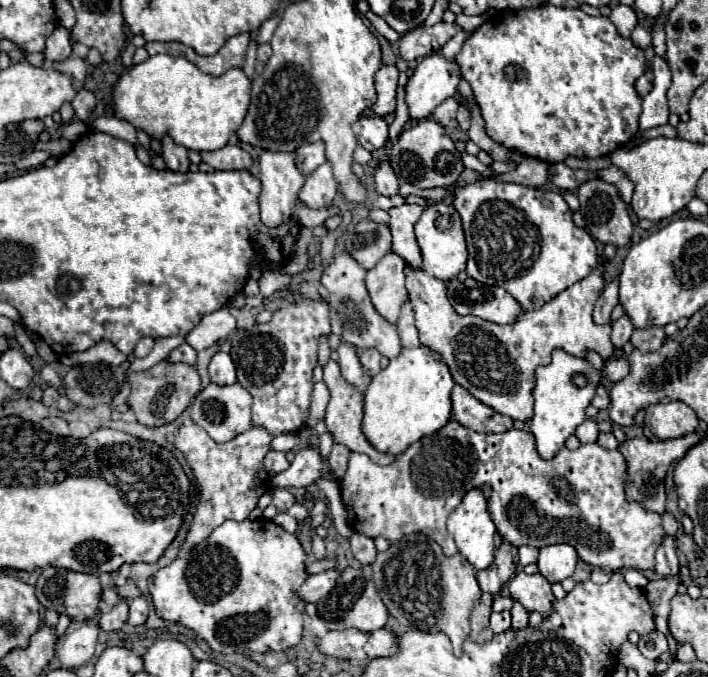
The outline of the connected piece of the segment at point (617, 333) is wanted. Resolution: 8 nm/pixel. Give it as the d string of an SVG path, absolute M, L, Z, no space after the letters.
M623 314L617 322L613 322L611 324L613 326L613 332L611 332L611 342L613 342L613 346L615 348L623 348L623 344L625 342L629 342L629 338L631 338L631 334L633 334L633 324L631 324L631 320Z

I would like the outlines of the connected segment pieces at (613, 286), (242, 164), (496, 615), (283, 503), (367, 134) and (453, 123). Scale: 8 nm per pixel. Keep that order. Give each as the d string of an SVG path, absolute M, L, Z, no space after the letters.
M613 280L611 284L605 286L605 290L601 292L597 304L595 304L595 310L593 310L593 320L597 324L609 324L611 322L611 310L619 304L619 282Z
M231 144L213 152L201 152L201 156L203 156L203 162L213 166L215 170L251 170L251 164L253 164L253 158L249 156L249 152Z
M491 612L491 630L493 634L501 634L511 628L511 614L509 612Z
M273 488L273 490L269 490L269 492L271 492L273 504L275 504L275 508L277 508L277 510L287 510L289 506L293 506L293 504L295 504L293 494L291 494L289 490L285 490L285 488Z
M363 116L359 122L353 124L353 132L357 136L357 142L369 152L381 148L387 142L387 122L379 116L375 118Z
M447 98L443 104L439 104L435 108L435 112L431 114L435 122L443 124L445 128L457 128L457 120L455 120L455 112L457 112L459 102L455 98Z

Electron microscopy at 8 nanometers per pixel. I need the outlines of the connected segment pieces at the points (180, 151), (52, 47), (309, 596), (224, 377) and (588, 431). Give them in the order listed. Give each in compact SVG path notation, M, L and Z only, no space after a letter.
M163 138L161 142L161 150L163 150L163 158L169 170L173 172L187 172L189 170L189 158L187 158L187 150L183 146L177 146L171 138Z
M57 26L53 34L47 38L45 58L51 62L61 62L71 56L71 32L63 26Z
M331 568L331 570L323 570L319 574L307 576L307 580L303 582L301 590L297 590L297 598L303 602L319 602L323 596L327 596L335 582L339 578L339 570Z
M217 352L217 354L211 358L209 378L211 378L213 384L219 384L219 386L235 384L235 366L233 366L233 360L231 360L229 354Z
M587 418L575 432L575 436L581 440L581 442L595 442L597 436L599 436L599 428L597 428L597 422Z

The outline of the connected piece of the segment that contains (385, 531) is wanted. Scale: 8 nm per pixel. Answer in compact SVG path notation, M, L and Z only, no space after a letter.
M451 418L441 430L437 430L435 434L431 436L425 436L419 440L419 450L415 452L413 446L409 446L405 452L401 452L395 462L387 464L387 466L379 466L375 462L371 462L365 454L357 454L353 452L349 456L349 466L347 466L347 472L345 476L339 480L339 488L341 488L341 500L347 508L347 522L351 524L351 528L359 534L365 534L369 538L377 538L377 536L383 536L389 540L389 544L393 542L399 542L405 534L411 534L411 532L421 532L429 538L433 538L445 552L445 556L453 556L455 552L449 552L449 532L445 528L445 522L447 522L447 516L459 506L461 498L471 490L471 488L479 488L483 494L485 494L485 500L487 500L487 508L489 508L489 514L491 514L491 520L495 522L497 526L497 532L501 534L501 538L513 546L535 546L535 548L543 548L543 546L551 546L551 544L559 544L559 542L565 542L565 544L571 544L575 546L575 550L579 552L579 558L591 566L599 566L601 570L605 572L617 572L621 568L635 568L635 570L653 570L655 568L655 550L659 548L659 544L663 542L663 536L665 536L665 530L663 530L663 524L661 524L661 516L659 514L653 514L649 510L645 510L645 506L641 506L641 502L629 502L627 496L625 496L625 482L627 482L627 462L623 458L623 454L619 450L605 450L601 448L599 444L581 444L577 450L567 450L563 448L555 458L551 460L543 460L539 454L537 454L537 448L535 448L535 438L531 432L525 432L525 430L507 430L503 434L477 434L473 430L467 430L463 424L459 424L455 418Z

